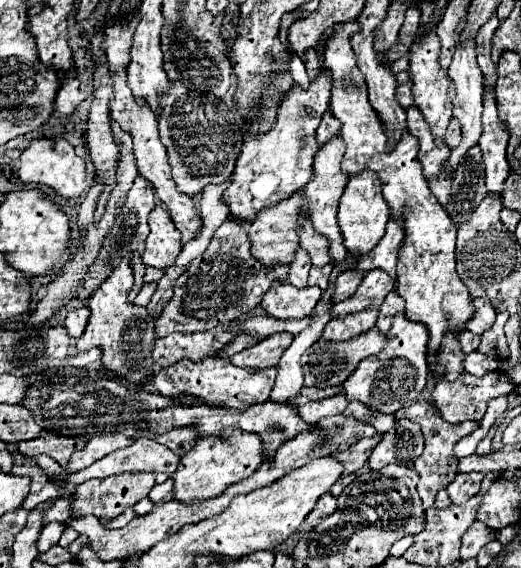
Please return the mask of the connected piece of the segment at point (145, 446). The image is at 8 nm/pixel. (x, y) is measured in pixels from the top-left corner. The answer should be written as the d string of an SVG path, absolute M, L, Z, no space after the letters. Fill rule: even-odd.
M141 436L131 446L115 450L89 468L81 470L81 476L85 482L121 472L165 472L171 476L175 472L175 454L167 446Z

